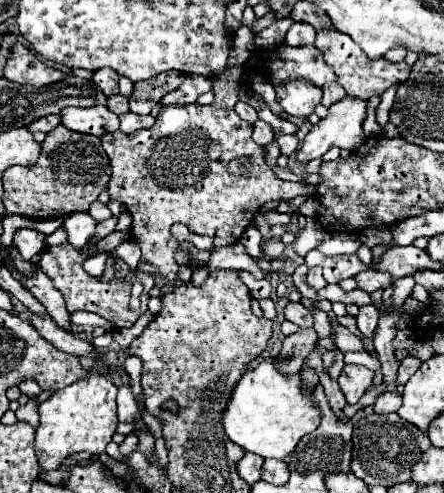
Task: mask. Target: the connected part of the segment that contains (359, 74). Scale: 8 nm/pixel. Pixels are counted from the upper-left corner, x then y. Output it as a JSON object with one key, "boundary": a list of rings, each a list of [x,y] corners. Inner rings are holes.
{"boundary":[[[320,28],[314,44],[318,50],[324,52],[324,60],[334,68],[334,72],[338,74],[338,82],[344,86],[348,96],[366,100],[374,94],[382,94],[388,86],[392,86],[396,82],[408,80],[410,66],[406,62],[388,62],[386,58],[372,60],[372,58],[364,56],[362,48],[358,44],[354,44],[354,40],[350,36],[346,36],[344,32],[340,32],[336,28]]]}

